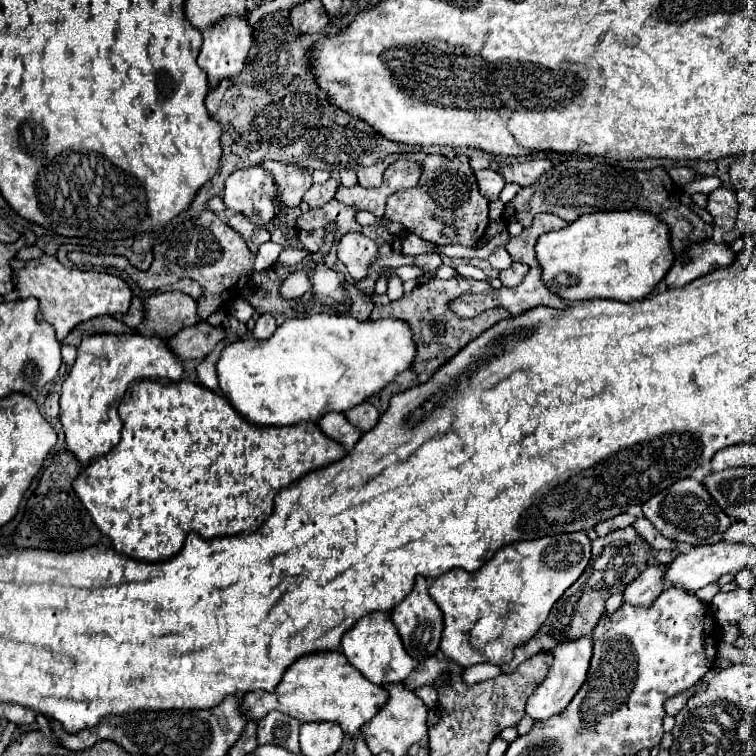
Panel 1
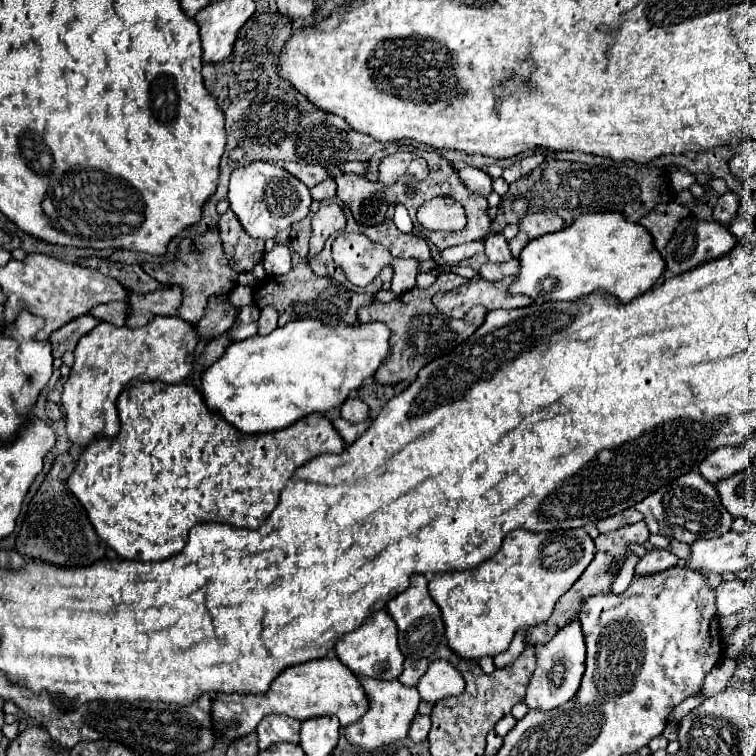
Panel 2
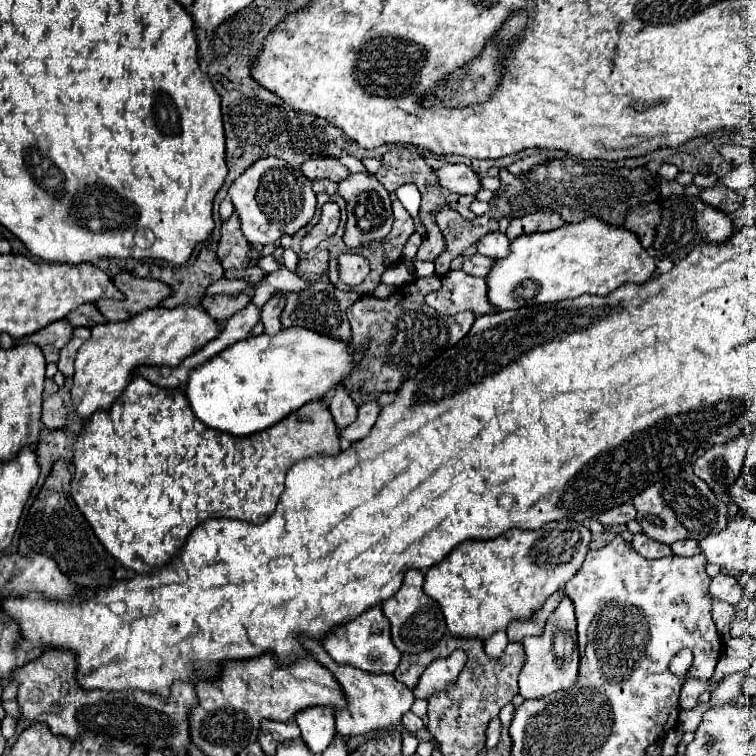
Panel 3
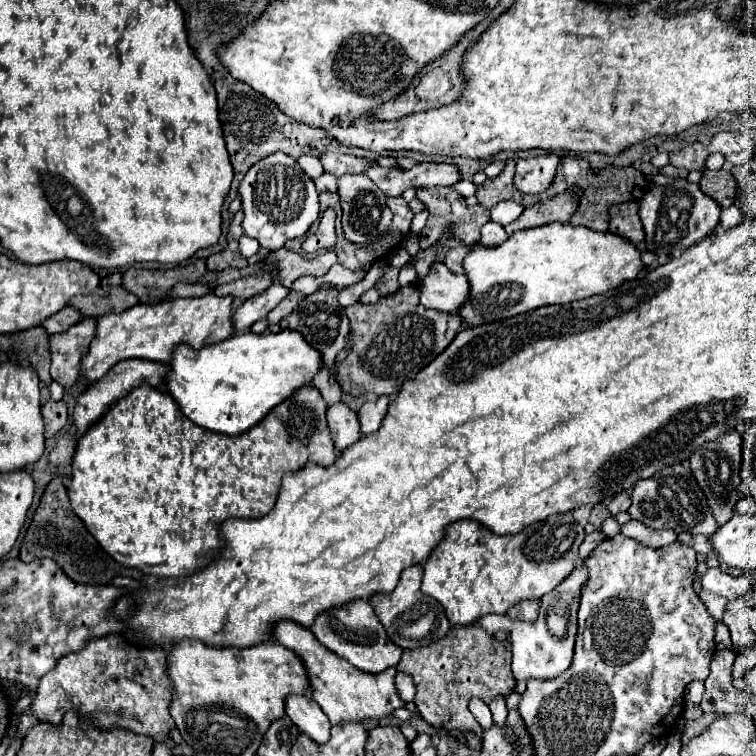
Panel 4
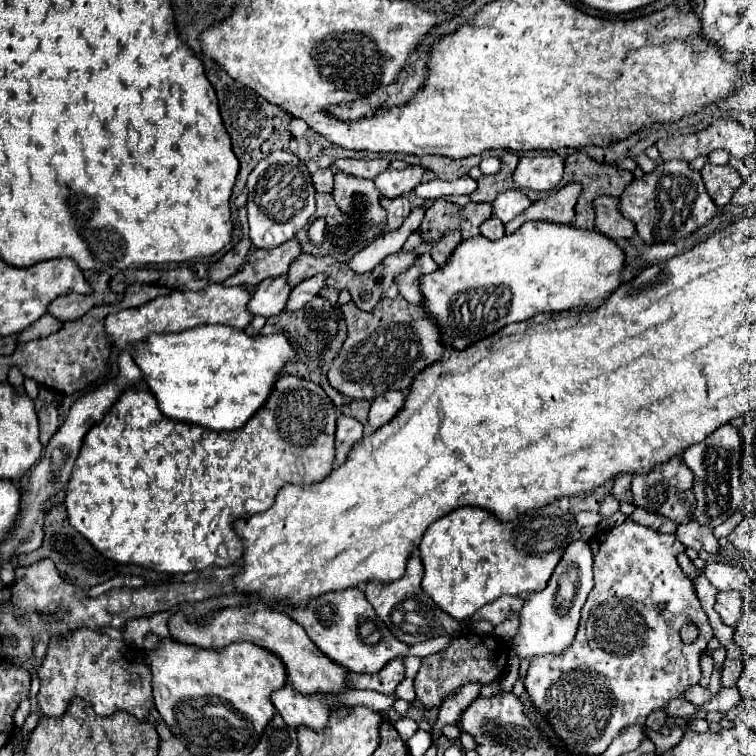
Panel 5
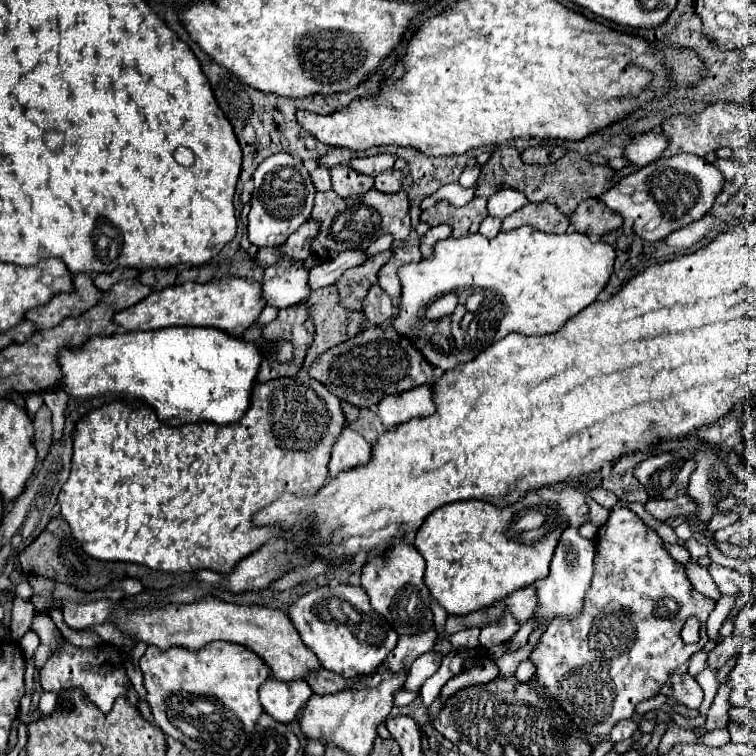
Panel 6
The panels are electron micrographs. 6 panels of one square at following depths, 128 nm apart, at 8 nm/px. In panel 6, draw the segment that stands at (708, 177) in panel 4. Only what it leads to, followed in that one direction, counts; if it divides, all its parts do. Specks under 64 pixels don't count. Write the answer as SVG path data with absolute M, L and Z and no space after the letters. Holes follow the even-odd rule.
M716 160L714 166L722 172L724 176L724 188L716 196L716 204L726 204L736 190L740 190L746 184L746 168L738 160Z

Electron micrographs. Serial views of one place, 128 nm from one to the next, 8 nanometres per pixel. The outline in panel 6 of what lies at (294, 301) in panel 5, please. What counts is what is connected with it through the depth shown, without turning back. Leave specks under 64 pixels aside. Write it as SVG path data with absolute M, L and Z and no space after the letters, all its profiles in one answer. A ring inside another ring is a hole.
M362 250L338 254L334 260L328 260L328 262L324 262L324 264L310 270L308 288L316 290L316 288L324 288L324 286L334 284L348 268L360 266L364 262L364 258L366 258L366 254Z

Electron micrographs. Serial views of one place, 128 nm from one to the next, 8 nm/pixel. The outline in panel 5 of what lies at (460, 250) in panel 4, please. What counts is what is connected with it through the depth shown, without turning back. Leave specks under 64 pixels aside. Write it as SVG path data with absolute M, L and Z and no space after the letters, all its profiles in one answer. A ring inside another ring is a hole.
M450 232L450 234L446 234L444 238L440 238L436 244L434 244L434 248L432 248L432 258L434 258L434 262L438 264L438 266L442 266L442 264L448 264L448 260L450 260L450 256L452 256L452 252L456 250L456 246L462 242L462 236L460 236L460 232Z

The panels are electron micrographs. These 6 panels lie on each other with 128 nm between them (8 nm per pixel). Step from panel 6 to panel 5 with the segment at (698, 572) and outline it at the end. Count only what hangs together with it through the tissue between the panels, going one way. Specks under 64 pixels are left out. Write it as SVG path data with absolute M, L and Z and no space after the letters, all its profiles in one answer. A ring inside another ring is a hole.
M718 592L714 610L720 614L724 624L728 624L730 628L736 628L738 620L742 618L742 606L744 606L744 600L738 592Z

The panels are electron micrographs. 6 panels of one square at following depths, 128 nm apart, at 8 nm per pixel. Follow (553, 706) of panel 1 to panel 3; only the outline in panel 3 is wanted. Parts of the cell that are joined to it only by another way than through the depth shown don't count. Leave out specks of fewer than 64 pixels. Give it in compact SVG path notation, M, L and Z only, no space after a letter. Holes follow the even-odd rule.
M568 596L560 602L560 606L556 608L556 612L550 616L550 620L546 622L546 628L544 628L544 634L542 636L530 636L530 638L524 638L522 644L524 644L524 650L526 650L526 664L520 672L520 694L522 698L526 700L538 700L538 698L546 698L550 696L552 692L560 692L560 690L568 690L572 688L572 684L576 684L578 680L578 670L580 670L580 656L578 656L578 648L574 646L574 652L572 652L572 658L570 662L564 662L562 658L558 658L552 650L552 644L554 644L554 638L556 638L556 630L558 626L564 628L564 632L568 632L576 644L576 616L574 616L574 606L572 602L568 600Z

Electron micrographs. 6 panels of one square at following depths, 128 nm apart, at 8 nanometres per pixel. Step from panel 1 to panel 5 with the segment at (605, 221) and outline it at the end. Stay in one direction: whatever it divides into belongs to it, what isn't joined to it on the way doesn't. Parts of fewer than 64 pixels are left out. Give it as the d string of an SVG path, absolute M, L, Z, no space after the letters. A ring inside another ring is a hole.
M526 222L514 234L496 242L476 236L464 240L452 254L452 260L440 270L426 274L422 282L424 306L438 320L444 344L463 350L471 344L452 318L452 304L468 290L494 290L506 286L510 292L508 314L498 322L498 328L528 320L538 312L562 312L574 306L600 306L602 300L622 284L624 250L608 236L594 230L580 230L576 226Z

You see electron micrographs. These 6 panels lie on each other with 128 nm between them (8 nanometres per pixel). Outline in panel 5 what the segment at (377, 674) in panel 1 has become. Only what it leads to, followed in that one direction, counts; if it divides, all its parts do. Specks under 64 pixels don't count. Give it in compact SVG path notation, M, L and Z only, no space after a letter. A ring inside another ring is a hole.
M348 588L348 590L340 590L340 592L326 592L318 598L314 598L308 608L304 610L296 610L290 614L290 618L294 618L310 636L310 640L334 662L346 666L348 670L356 672L356 674L374 674L380 672L380 668L384 668L384 664L388 664L394 658L400 656L428 656L432 652L440 652L446 649L452 636L439 636L434 640L428 640L424 644L416 644L416 646L408 646L402 644L400 640L396 640L388 628L384 626L384 622L376 616L372 604L366 600L364 592L360 588ZM370 632L378 632L380 640L376 644L366 644L364 636L368 636Z

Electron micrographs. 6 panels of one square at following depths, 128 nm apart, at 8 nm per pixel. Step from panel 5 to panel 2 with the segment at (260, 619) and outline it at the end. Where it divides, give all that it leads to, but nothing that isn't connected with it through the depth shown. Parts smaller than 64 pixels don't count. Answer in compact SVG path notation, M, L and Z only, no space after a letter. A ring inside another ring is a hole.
M358 676L358 678L368 692L370 710L358 722L354 722L346 728L348 742L376 754L376 752L382 752L390 744L406 740L408 732L410 732L410 726L412 726L412 720L418 714L418 706L420 706L420 694L416 692L416 688L404 686L398 680L384 682L384 680L364 678L364 676Z

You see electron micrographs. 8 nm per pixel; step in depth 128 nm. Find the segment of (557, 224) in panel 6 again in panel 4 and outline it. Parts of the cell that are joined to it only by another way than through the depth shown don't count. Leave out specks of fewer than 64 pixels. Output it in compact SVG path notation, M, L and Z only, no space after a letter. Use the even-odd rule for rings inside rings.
M558 194L554 200L546 200L544 204L536 204L526 208L512 224L508 224L504 230L508 234L514 234L516 230L528 230L552 222L568 222L570 216L576 210L576 196L572 194Z

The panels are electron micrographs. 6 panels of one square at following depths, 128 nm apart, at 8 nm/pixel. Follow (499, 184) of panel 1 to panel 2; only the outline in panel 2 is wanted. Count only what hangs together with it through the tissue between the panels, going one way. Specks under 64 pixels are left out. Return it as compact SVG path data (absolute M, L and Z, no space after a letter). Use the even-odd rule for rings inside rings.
M468 166L468 168L458 170L458 174L470 192L476 192L480 196L488 196L492 192L492 178L488 172Z

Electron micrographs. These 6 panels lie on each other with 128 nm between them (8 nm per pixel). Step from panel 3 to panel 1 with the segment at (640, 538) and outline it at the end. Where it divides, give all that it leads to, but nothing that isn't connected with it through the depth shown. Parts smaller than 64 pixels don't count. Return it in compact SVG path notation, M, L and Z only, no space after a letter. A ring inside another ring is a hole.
M648 566L632 584L624 590L624 602L632 606L652 606L656 596L660 596L662 588L662 576L666 572L666 566Z

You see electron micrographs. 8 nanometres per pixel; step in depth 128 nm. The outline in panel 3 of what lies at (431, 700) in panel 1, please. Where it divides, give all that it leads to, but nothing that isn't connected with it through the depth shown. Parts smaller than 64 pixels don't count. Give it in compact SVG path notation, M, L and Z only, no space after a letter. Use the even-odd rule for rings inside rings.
M456 650L448 658L434 660L420 676L420 680L414 688L414 696L416 698L430 698L430 696L442 692L444 688L448 688L450 684L454 684L458 680L464 664L466 664L466 656L462 650Z

